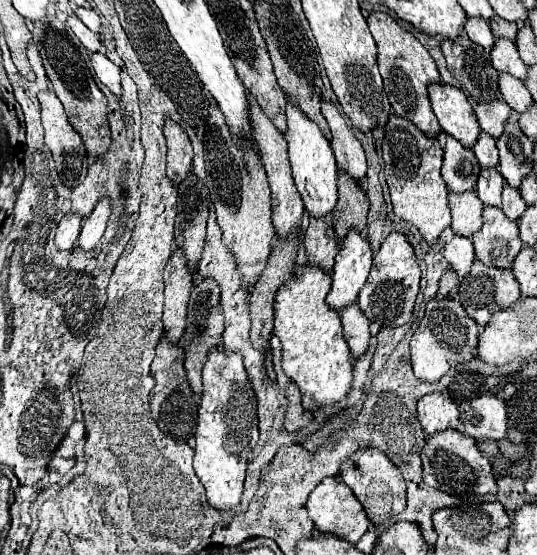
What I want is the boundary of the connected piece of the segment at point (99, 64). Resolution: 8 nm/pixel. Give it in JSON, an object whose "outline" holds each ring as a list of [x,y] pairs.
{"outline":[[[93,53],[91,55],[91,65],[95,69],[97,79],[107,85],[115,95],[121,95],[121,83],[119,83],[119,67],[109,61],[107,55],[103,53]]]}

